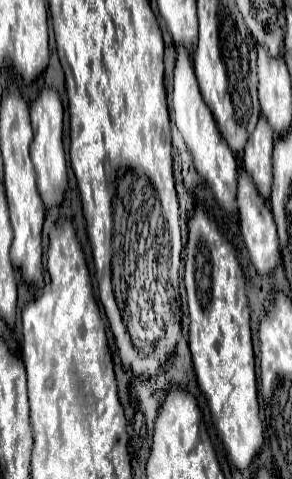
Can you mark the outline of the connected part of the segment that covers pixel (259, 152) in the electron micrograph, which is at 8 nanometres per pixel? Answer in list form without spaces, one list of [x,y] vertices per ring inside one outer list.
[[[259,119],[251,139],[245,145],[243,153],[243,169],[253,177],[259,193],[269,199],[271,193],[271,153],[273,153],[273,139],[275,133],[271,131],[271,125],[267,119]]]

